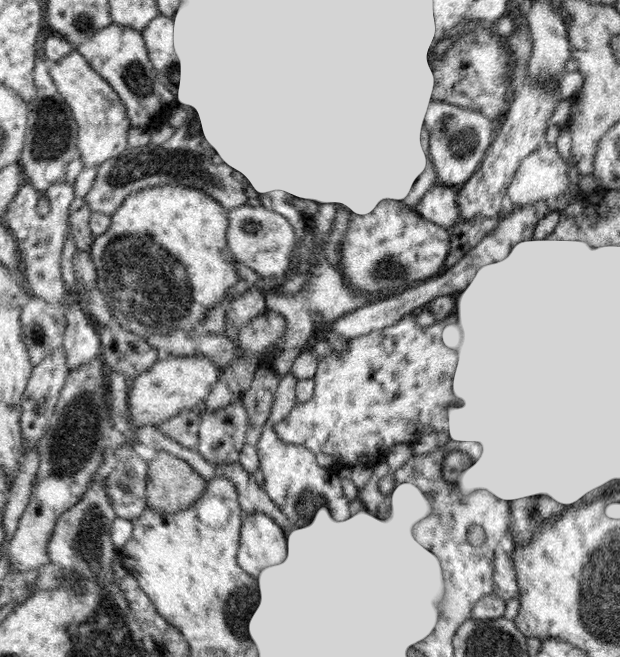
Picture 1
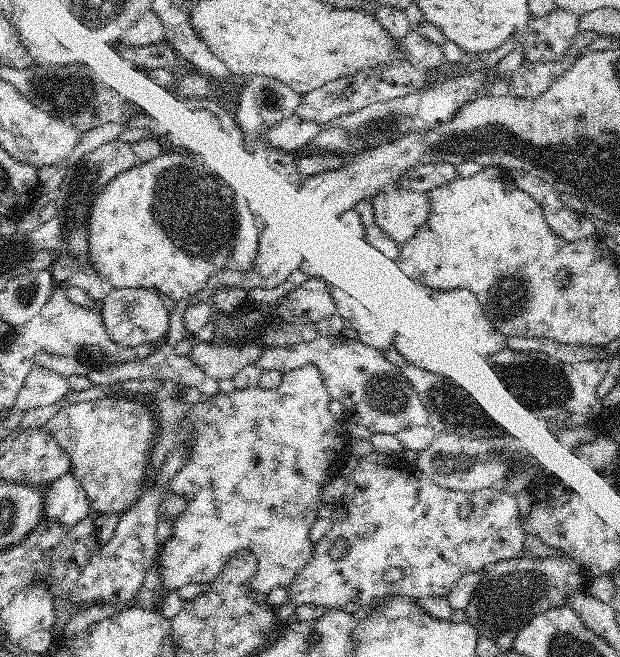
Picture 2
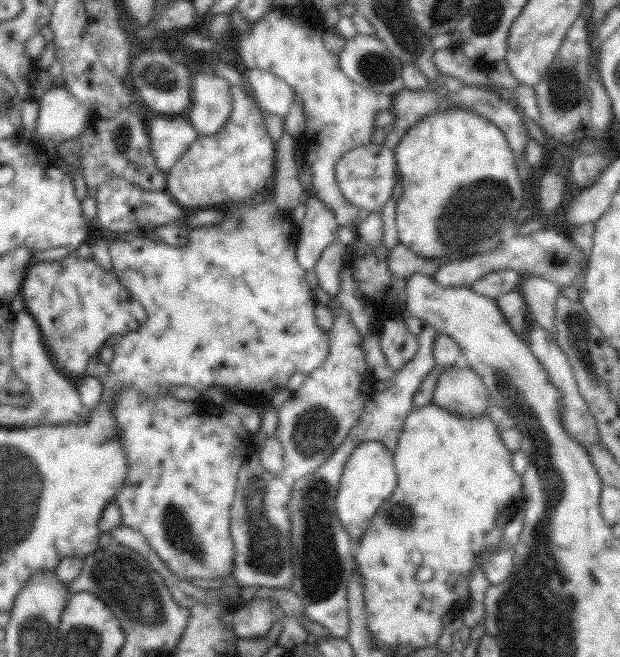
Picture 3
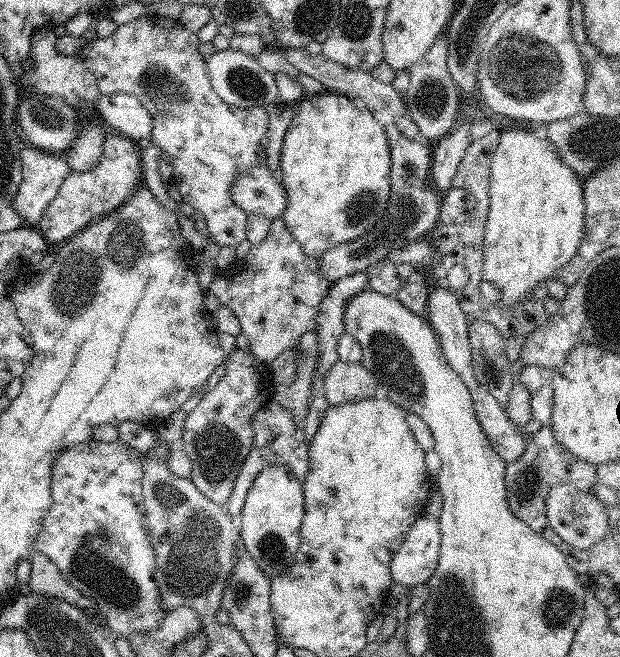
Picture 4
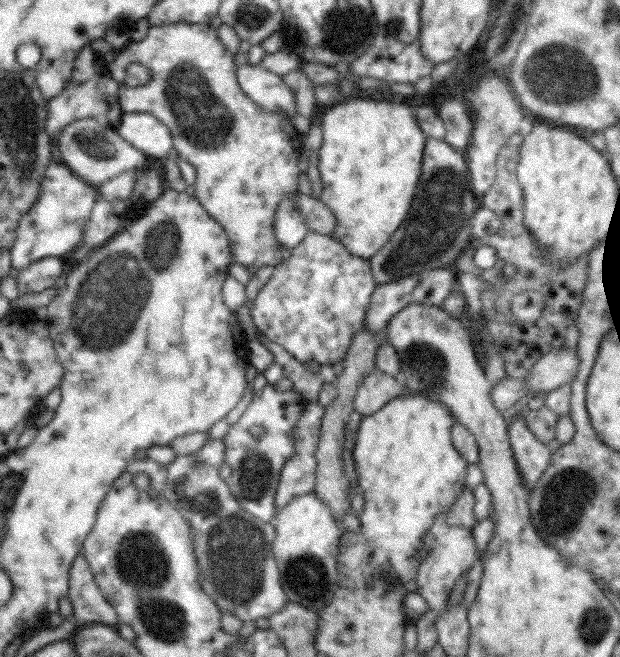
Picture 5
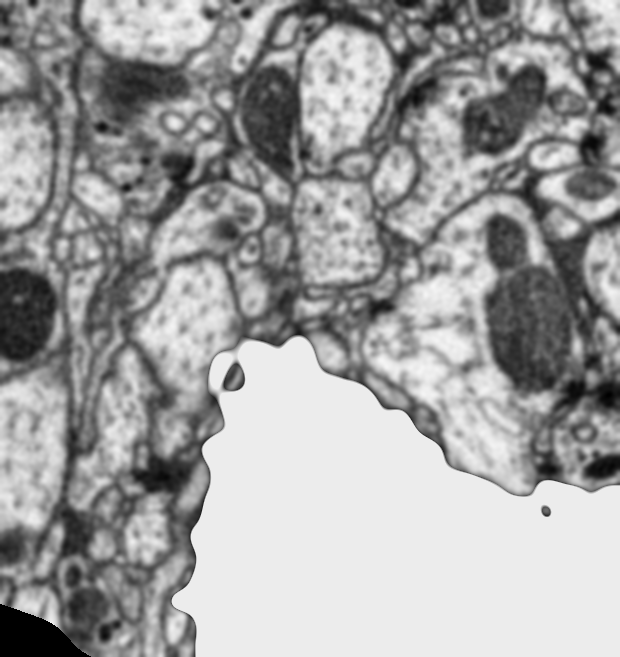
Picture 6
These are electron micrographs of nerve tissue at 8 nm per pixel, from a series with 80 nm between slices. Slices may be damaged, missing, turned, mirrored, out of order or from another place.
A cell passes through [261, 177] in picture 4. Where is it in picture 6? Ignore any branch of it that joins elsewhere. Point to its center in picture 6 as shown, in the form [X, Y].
[357, 164]

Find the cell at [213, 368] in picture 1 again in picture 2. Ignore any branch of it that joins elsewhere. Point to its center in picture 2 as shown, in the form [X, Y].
[587, 134]

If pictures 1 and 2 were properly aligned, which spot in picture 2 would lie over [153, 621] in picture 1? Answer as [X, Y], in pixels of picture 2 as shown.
[551, 205]

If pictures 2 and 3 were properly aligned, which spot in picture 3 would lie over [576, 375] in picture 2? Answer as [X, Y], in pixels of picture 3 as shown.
[333, 603]

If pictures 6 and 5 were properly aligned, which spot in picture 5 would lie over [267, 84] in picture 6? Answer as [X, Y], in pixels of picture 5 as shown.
[452, 187]

